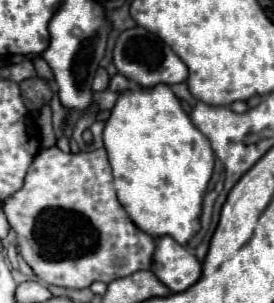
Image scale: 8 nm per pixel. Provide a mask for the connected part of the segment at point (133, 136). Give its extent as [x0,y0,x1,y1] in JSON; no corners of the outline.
[104,83,214,245]

